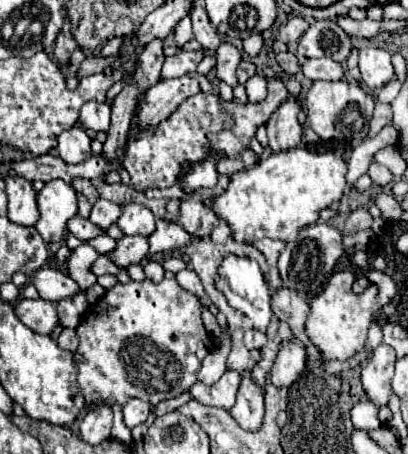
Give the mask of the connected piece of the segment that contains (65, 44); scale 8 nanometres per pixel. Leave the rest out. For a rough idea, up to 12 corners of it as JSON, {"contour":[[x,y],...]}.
{"contour":[[69,22],[55,40],[55,64],[65,70],[77,42]]}

